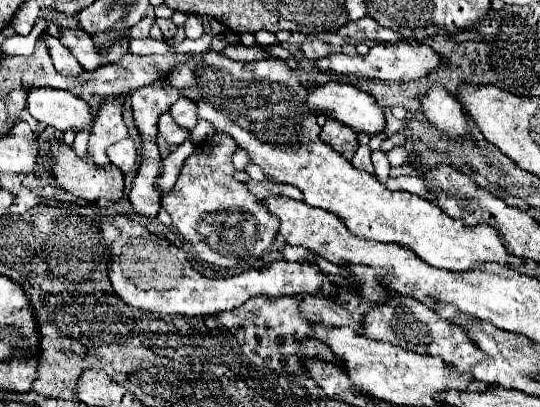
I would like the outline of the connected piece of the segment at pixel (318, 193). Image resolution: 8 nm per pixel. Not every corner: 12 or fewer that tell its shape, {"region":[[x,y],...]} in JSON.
{"region":[[206,49],[164,81],[266,179],[432,267],[508,265],[488,223],[318,139],[282,59]]}

